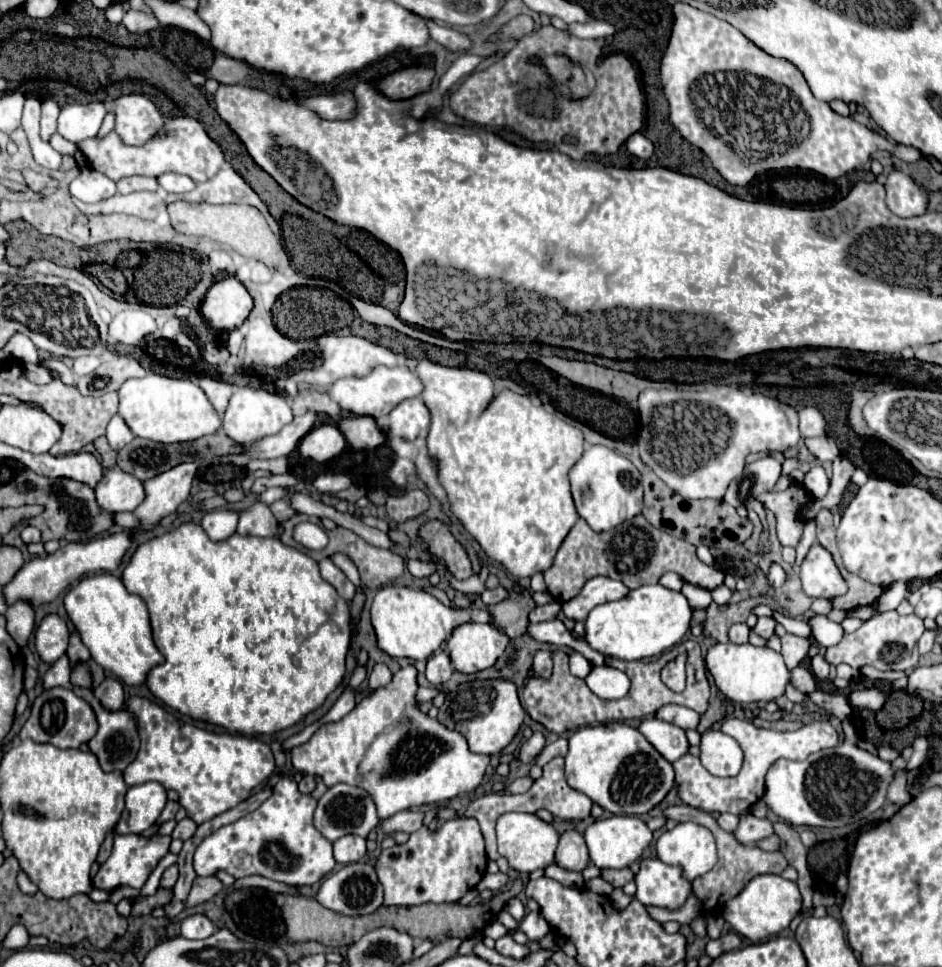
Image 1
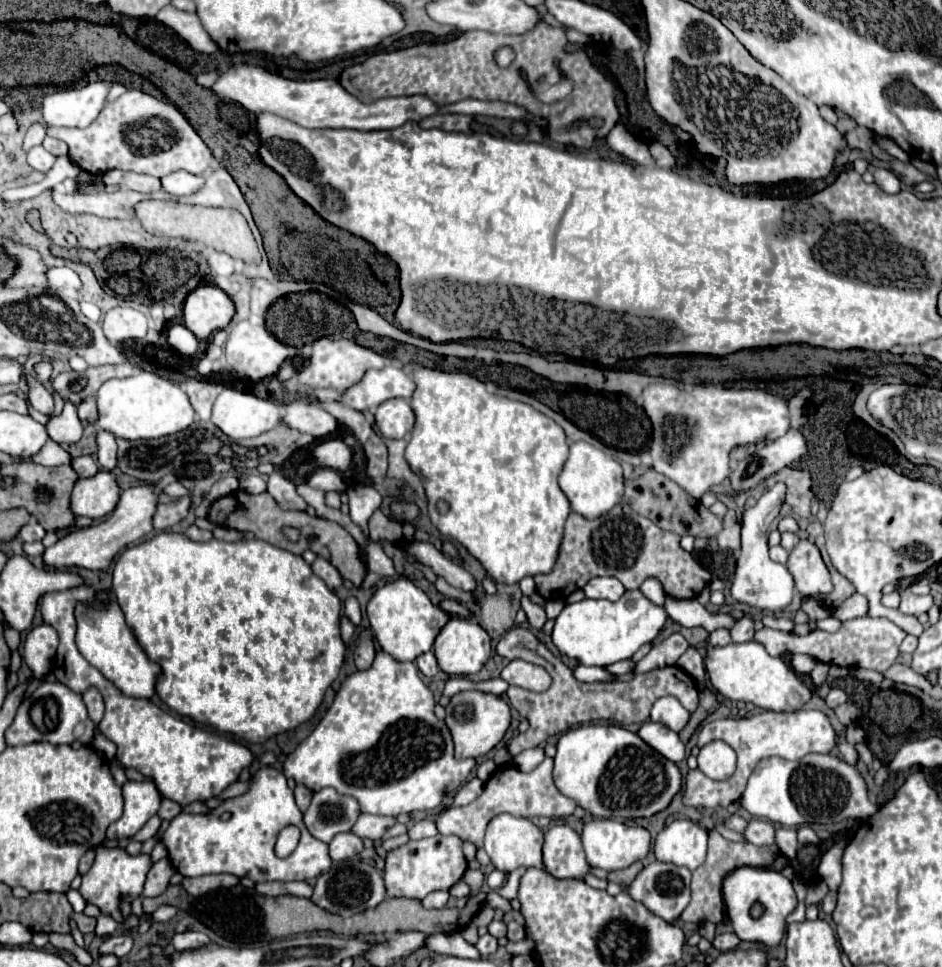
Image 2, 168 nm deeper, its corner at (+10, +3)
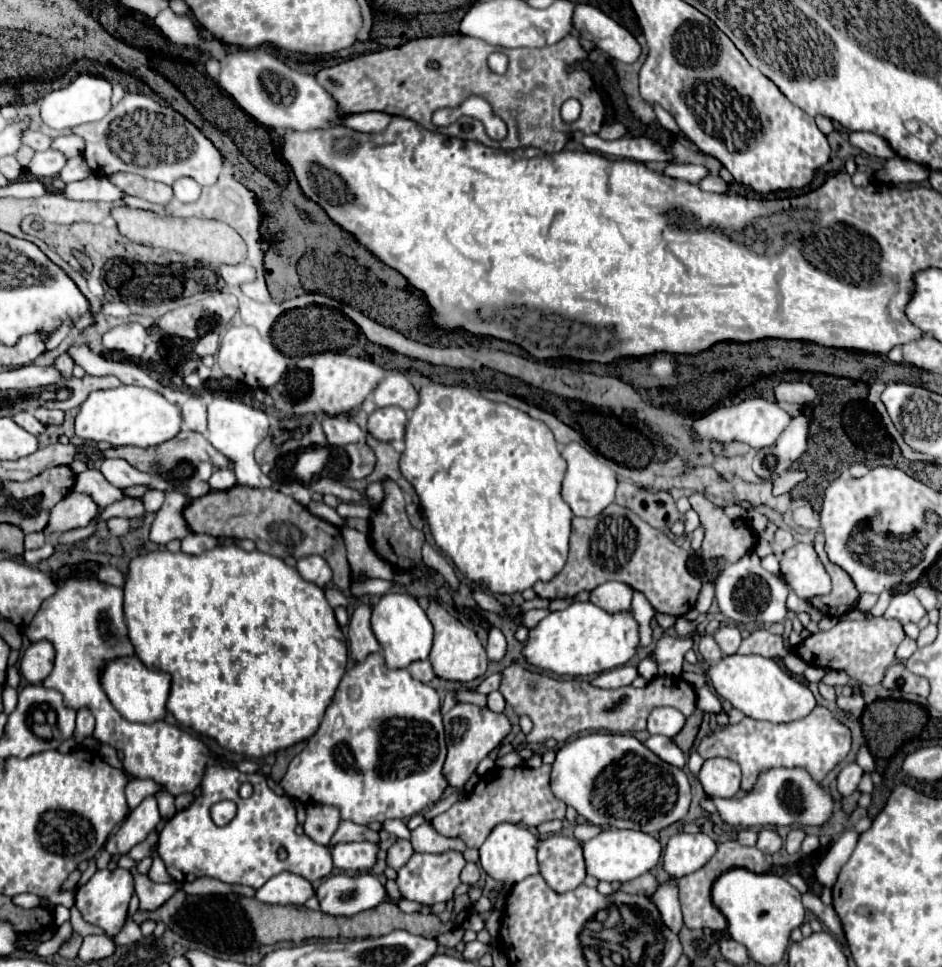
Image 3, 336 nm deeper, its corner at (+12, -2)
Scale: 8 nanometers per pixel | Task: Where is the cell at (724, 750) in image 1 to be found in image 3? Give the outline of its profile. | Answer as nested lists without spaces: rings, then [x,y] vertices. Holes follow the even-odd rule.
[[[707,759],[699,781],[709,797],[735,797],[741,789],[741,769],[731,759]]]

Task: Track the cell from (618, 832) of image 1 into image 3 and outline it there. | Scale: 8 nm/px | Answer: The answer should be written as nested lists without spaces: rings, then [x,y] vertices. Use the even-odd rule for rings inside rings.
[[[607,829],[601,831],[597,837],[583,843],[585,863],[587,863],[587,875],[597,877],[599,881],[631,881],[647,871],[651,871],[659,857],[661,857],[661,843],[643,831],[621,831],[621,829]]]

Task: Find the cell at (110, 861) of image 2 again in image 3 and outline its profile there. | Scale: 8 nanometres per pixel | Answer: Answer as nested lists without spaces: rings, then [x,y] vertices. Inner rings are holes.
[[[103,869],[103,871],[97,871],[83,887],[77,889],[75,907],[81,911],[87,923],[101,927],[107,937],[115,937],[127,919],[127,907],[133,891],[135,891],[133,877],[127,869],[115,869],[115,871]]]

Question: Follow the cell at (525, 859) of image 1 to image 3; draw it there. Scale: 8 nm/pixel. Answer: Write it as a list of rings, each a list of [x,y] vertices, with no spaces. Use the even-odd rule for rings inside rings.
[[[513,823],[497,825],[487,837],[487,841],[479,847],[479,855],[481,855],[481,867],[485,869],[485,873],[501,883],[519,883],[525,877],[539,873],[537,837],[529,829],[513,825]]]

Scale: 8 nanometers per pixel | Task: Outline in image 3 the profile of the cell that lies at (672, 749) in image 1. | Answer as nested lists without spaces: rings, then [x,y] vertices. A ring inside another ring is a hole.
[[[651,735],[645,745],[659,757],[663,759],[665,763],[671,763],[675,767],[685,767],[685,755],[683,751],[669,739],[669,737],[663,737],[663,735]]]

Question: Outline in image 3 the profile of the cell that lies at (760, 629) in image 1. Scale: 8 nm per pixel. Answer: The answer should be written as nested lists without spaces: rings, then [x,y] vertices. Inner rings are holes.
[[[723,625],[715,631],[715,641],[725,655],[733,655],[741,643],[741,631],[733,625]]]

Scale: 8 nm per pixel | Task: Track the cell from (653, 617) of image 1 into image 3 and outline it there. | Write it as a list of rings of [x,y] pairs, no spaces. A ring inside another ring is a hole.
[[[577,601],[577,603],[569,605],[565,611],[549,613],[533,629],[529,629],[529,635],[527,635],[527,641],[525,641],[521,653],[525,655],[527,663],[541,667],[545,671],[551,671],[555,675],[571,675],[571,677],[581,675],[583,677],[583,675],[597,675],[597,673],[625,665],[635,655],[637,641],[639,641],[637,621],[633,619],[633,615],[629,611],[611,615],[611,613],[599,609],[597,605],[593,605],[591,601],[585,601],[585,603]]]

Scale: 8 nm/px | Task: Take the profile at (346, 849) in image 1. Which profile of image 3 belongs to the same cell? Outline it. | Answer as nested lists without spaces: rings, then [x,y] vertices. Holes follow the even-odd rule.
[[[343,843],[331,849],[333,865],[343,871],[371,871],[377,861],[379,843]]]

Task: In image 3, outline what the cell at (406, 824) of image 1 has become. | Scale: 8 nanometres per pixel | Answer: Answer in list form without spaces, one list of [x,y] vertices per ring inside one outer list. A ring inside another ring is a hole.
[[[341,821],[335,835],[331,837],[329,847],[335,847],[337,843],[351,843],[351,841],[373,841],[373,843],[377,843],[379,833],[371,831],[365,825],[357,825],[357,823],[351,823],[351,821]]]

